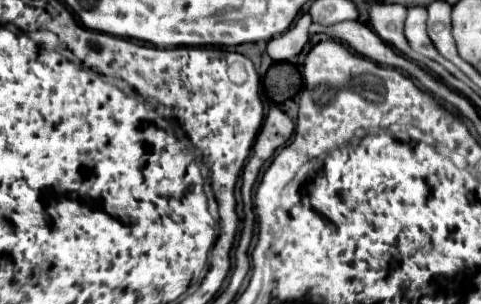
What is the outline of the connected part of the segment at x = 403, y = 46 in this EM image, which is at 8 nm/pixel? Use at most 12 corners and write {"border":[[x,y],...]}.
{"border":[[374,3],[374,33],[402,53],[414,53],[404,21],[408,7]]}

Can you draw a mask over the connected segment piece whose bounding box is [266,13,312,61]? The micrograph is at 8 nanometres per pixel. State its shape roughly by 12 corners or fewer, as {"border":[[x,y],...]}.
{"border":[[304,13],[268,43],[274,61],[288,61],[308,41],[312,17]]}

